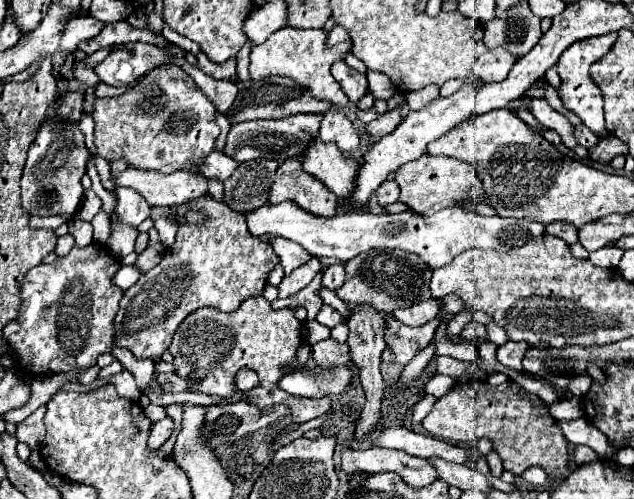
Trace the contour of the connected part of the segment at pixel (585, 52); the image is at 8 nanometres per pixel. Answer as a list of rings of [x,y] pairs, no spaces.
[[[603,34],[603,36],[593,36],[593,38],[587,38],[587,40],[581,40],[579,44],[571,44],[571,48],[567,48],[563,52],[563,56],[559,58],[559,64],[557,64],[557,72],[559,72],[559,78],[561,78],[557,92],[559,92],[563,106],[567,110],[575,112],[583,120],[583,124],[595,134],[605,134],[607,128],[605,128],[605,120],[603,120],[601,92],[587,72],[589,72],[589,66],[595,60],[599,60],[615,44],[615,40],[617,40],[617,34]]]

